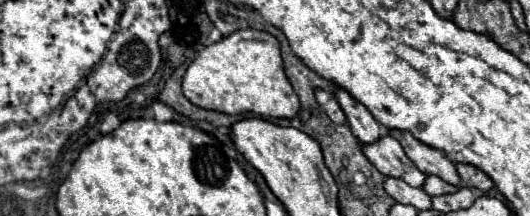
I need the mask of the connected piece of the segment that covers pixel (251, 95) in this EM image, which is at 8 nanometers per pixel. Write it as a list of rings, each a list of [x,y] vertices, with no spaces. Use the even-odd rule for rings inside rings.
[[[256,29],[234,31],[204,47],[186,69],[182,91],[196,107],[228,115],[254,113],[274,119],[292,119],[300,111],[298,95],[294,93],[282,67],[278,39]]]

